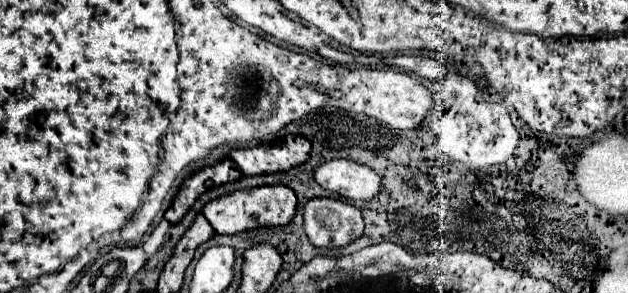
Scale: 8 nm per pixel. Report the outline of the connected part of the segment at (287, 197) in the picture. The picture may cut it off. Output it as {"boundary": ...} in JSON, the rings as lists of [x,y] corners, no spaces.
{"boundary":[[[266,185],[260,189],[236,191],[220,199],[214,199],[208,205],[204,205],[202,213],[208,219],[208,223],[214,227],[214,231],[220,235],[236,235],[242,231],[258,229],[258,227],[280,227],[292,221],[296,213],[296,195],[290,187]]]}

